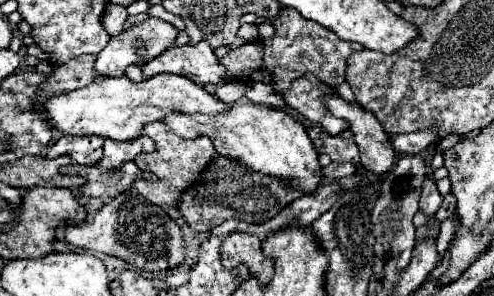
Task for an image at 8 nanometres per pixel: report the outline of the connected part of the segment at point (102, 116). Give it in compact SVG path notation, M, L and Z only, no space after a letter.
M159 73L155 77L143 79L141 83L131 81L127 75L105 77L101 81L89 83L87 87L47 97L43 101L43 107L49 115L51 125L63 135L99 135L117 141L139 137L147 123L159 121L171 111L217 115L227 109L223 101L219 101L215 95L209 95L201 85L193 83L187 77L171 73Z

